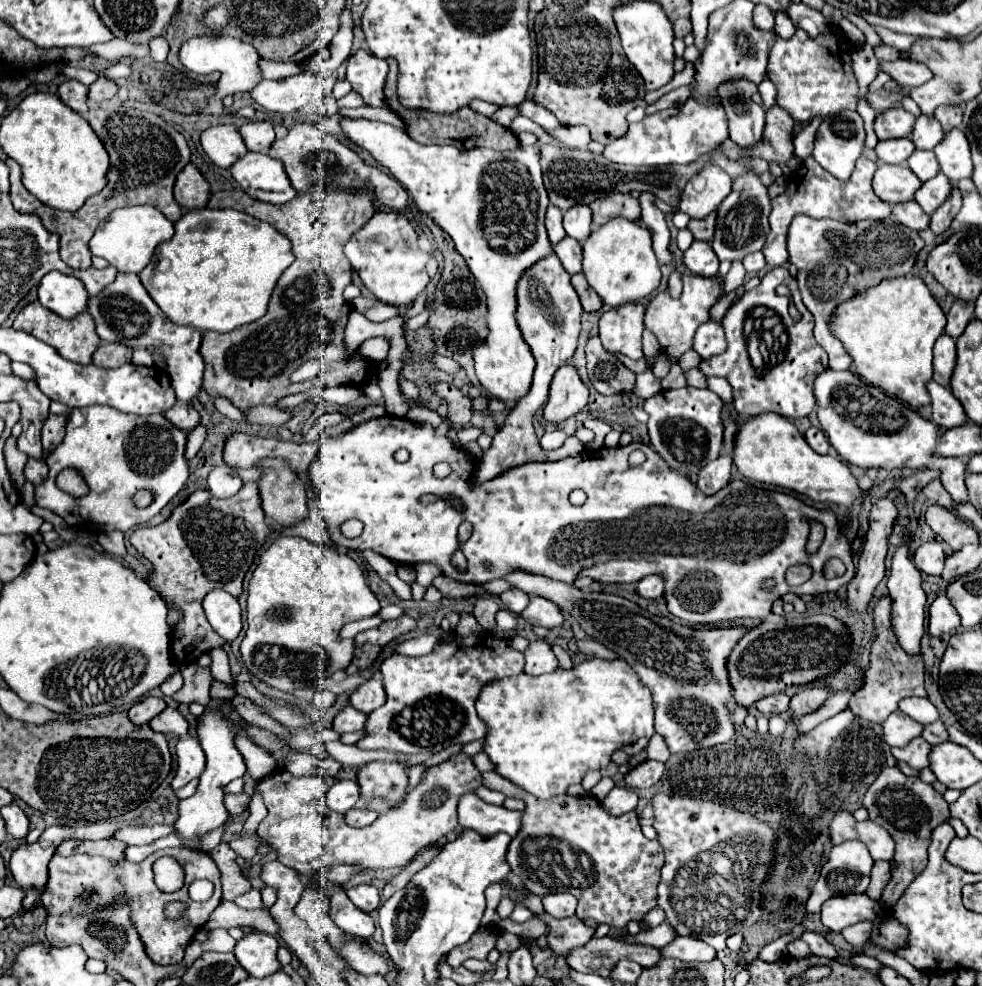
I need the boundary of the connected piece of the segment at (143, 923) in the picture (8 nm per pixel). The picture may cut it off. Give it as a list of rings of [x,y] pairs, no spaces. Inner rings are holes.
[[[188,848],[156,850],[140,864],[134,864],[128,860],[114,864],[106,858],[88,856],[88,854],[74,854],[74,856],[66,856],[66,858],[60,854],[54,854],[50,860],[48,888],[40,896],[40,900],[42,900],[42,906],[48,910],[48,914],[64,914],[64,912],[84,914],[84,912],[96,912],[98,908],[106,908],[106,906],[118,902],[118,896],[124,896],[124,900],[132,906],[132,922],[138,930],[138,936],[142,938],[142,944],[144,944],[150,960],[154,960],[156,964],[180,964],[184,958],[184,948],[192,942],[194,934],[200,930],[200,926],[206,924],[208,916],[214,912],[214,908],[222,900],[220,870],[216,868],[214,860],[206,852],[196,852],[196,850],[188,850]],[[162,856],[172,856],[184,868],[186,880],[178,892],[164,894],[154,884],[152,864]],[[196,878],[206,878],[214,884],[214,894],[210,900],[206,900],[206,902],[190,900],[188,886]],[[172,900],[182,900],[188,906],[188,910],[184,912],[184,916],[180,920],[168,920],[164,916],[164,904],[168,904]]]

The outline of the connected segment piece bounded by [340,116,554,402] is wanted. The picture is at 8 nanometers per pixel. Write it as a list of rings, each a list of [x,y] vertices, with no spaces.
[[[346,116],[340,118],[340,130],[352,144],[368,150],[378,164],[388,168],[392,176],[408,190],[408,194],[414,200],[414,206],[420,212],[426,212],[452,238],[456,252],[466,260],[472,276],[482,286],[486,294],[486,304],[488,304],[488,314],[486,314],[488,336],[482,344],[474,348],[476,376],[480,384],[498,400],[502,402],[520,400],[530,390],[530,384],[532,384],[534,356],[530,352],[530,346],[524,342],[516,316],[514,316],[516,314],[516,284],[520,276],[528,268],[532,268],[532,264],[536,264],[536,260],[542,260],[544,256],[550,256],[554,252],[550,240],[546,238],[546,228],[544,228],[548,196],[542,184],[538,146],[536,144],[520,146],[514,152],[498,152],[490,148],[458,150],[456,146],[438,146],[438,144],[422,146],[398,126],[392,126],[386,122],[374,122],[366,118],[346,118]]]

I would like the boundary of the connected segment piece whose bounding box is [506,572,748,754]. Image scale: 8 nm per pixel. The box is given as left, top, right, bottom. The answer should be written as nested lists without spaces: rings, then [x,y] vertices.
[[[512,572],[506,580],[524,582],[526,594],[544,596],[556,602],[564,614],[580,622],[590,638],[606,644],[606,648],[614,650],[636,670],[644,686],[652,692],[656,712],[654,730],[664,736],[672,754],[724,744],[734,736],[734,722],[728,710],[732,686],[728,684],[726,660],[748,628],[682,626],[678,620],[654,616],[622,596],[584,592],[576,586],[524,572]]]

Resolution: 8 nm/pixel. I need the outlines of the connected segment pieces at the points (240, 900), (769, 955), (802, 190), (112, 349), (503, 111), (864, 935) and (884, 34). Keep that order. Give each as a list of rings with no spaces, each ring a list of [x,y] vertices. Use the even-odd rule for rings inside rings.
[[[254,888],[248,890],[242,896],[236,896],[234,904],[238,904],[244,910],[264,910],[264,902],[262,902],[262,896],[260,896],[260,890],[254,890]]]
[[[800,924],[800,926],[796,926],[792,932],[788,932],[786,936],[782,936],[782,938],[778,938],[778,940],[766,944],[766,946],[760,950],[760,958],[766,960],[766,962],[776,962],[776,960],[784,958],[784,956],[788,954],[788,950],[786,950],[788,942],[796,940],[796,936],[800,936],[802,932],[804,932],[804,926]]]
[[[864,156],[858,158],[856,168],[852,176],[846,182],[840,182],[830,172],[820,168],[820,164],[814,158],[808,158],[802,168],[794,170],[788,176],[786,192],[772,200],[772,214],[770,214],[770,234],[764,244],[764,256],[768,266],[784,266],[788,262],[788,256],[784,256],[784,242],[788,234],[788,226],[796,214],[806,214],[810,218],[832,218],[840,222],[860,222],[866,218],[872,220],[884,220],[890,216],[890,204],[882,202],[874,190],[872,190],[872,176],[874,176],[876,164]]]
[[[100,344],[100,348],[94,352],[94,364],[102,368],[116,368],[132,360],[132,348],[124,344]]]
[[[502,106],[502,108],[492,116],[492,120],[498,122],[498,124],[502,124],[504,128],[508,128],[510,122],[512,122],[518,114],[520,114],[520,112],[518,112],[518,106]]]
[[[864,920],[862,922],[848,926],[841,931],[846,941],[857,948],[862,948],[866,941],[868,941],[871,933],[870,930],[872,930],[873,926],[872,921]]]
[[[876,26],[876,32],[880,34],[882,42],[888,44],[888,46],[894,46],[898,50],[906,50],[908,46],[912,46],[916,40],[922,40],[922,36],[902,36],[902,34],[896,34],[892,30],[886,30],[886,28],[878,28]]]

